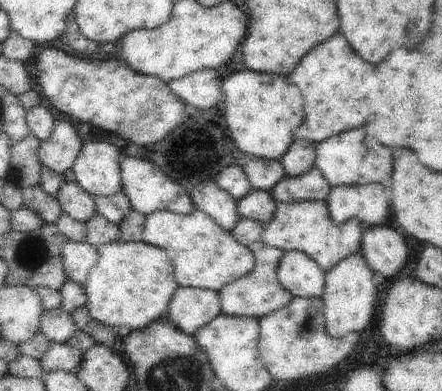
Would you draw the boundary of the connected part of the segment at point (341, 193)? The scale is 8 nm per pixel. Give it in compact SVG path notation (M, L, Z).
M382 184L331 186L326 203L338 223L358 220L366 227L393 224L389 189Z

